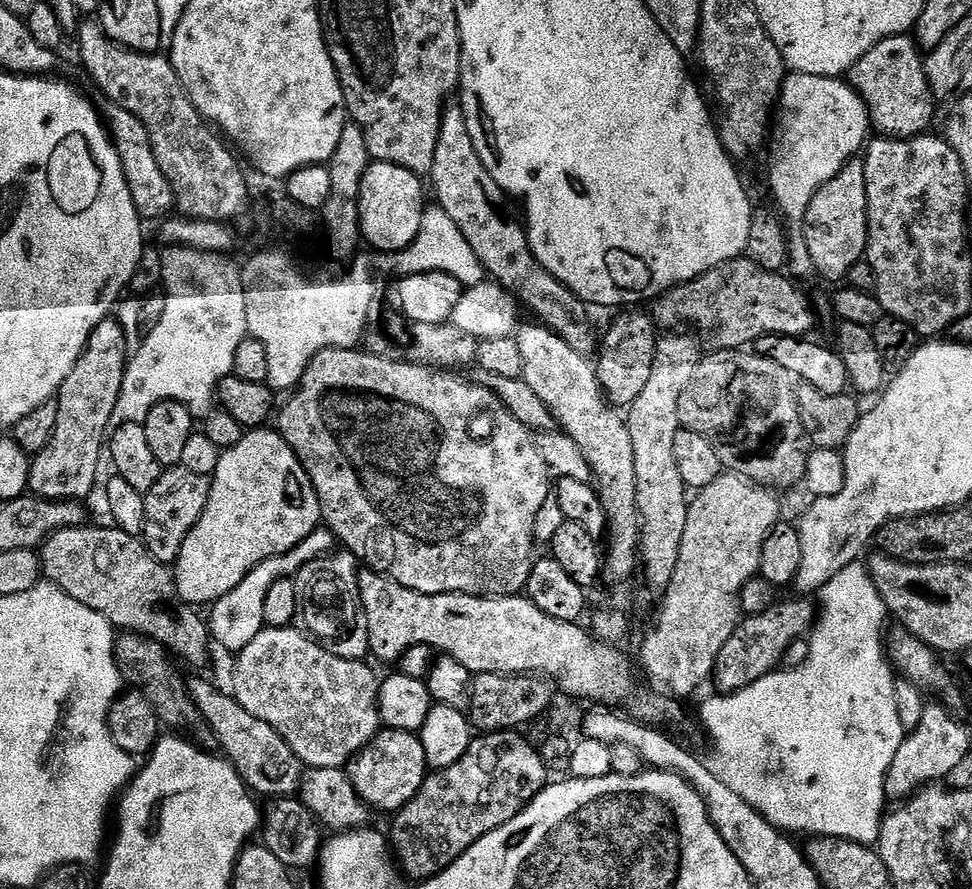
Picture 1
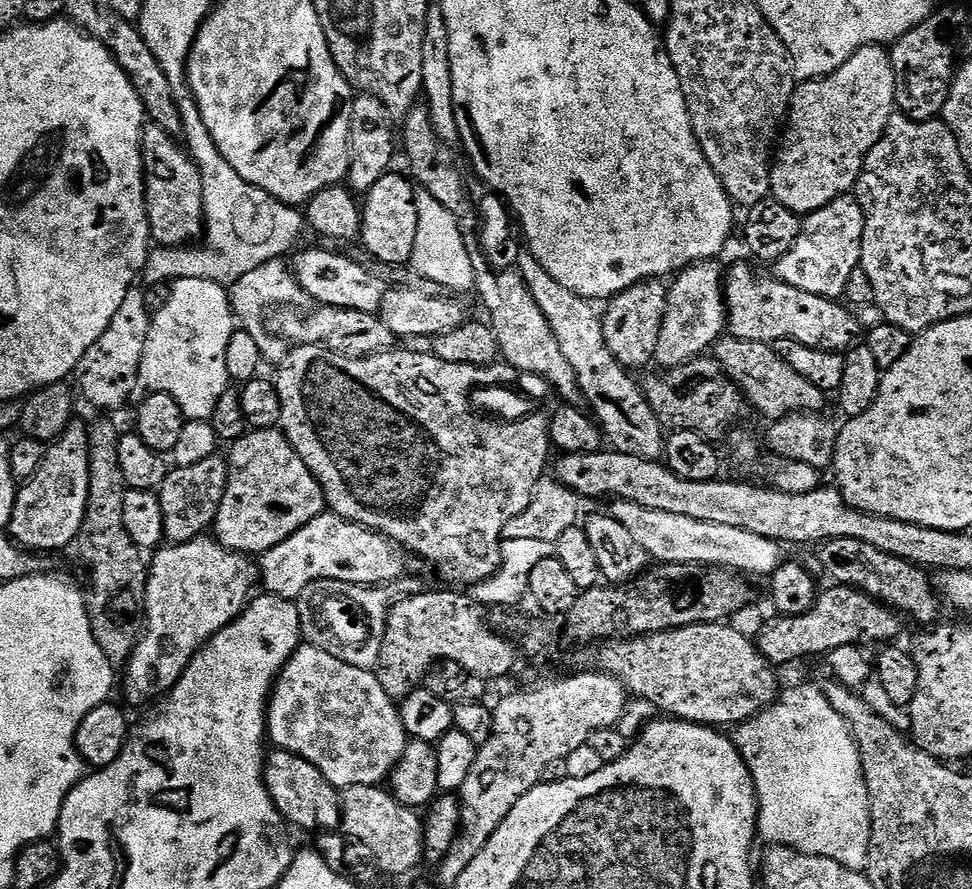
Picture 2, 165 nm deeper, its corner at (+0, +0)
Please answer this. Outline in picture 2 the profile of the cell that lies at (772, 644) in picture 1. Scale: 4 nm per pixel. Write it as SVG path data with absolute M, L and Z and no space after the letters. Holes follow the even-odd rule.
M836 584L828 586L828 588L817 595L814 606L810 610L806 610L806 614L798 614L797 616L773 615L773 620L768 620L760 628L760 633L755 633L754 639L756 649L762 653L772 663L773 666L781 666L780 664L792 664L795 660L804 660L807 656L827 657L829 652L838 650L838 646L850 646L851 644L859 644L867 646L867 644L876 644L875 646L884 646L889 642L896 642L900 636L900 623L902 617L899 612L895 612L893 608L887 608L885 604L881 604L879 600L868 596L864 592L859 592L857 588L847 588L845 584Z

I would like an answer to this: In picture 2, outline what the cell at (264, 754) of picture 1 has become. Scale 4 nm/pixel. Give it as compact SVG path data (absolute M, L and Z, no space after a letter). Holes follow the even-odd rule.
M279 750L269 751L264 758L264 785L281 816L293 829L305 828L312 834L319 834L335 832L341 827L341 793L333 784L326 782L318 766L310 766L306 758Z

